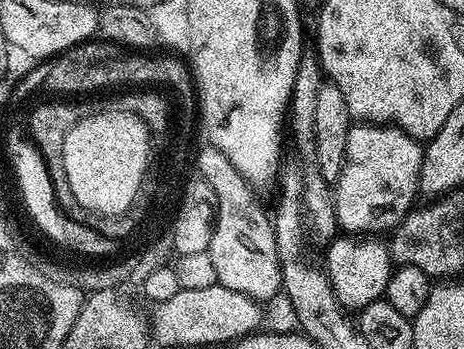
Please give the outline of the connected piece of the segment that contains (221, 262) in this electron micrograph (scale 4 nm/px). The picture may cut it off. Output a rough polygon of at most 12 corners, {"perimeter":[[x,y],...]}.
{"perimeter":[[210,144],[195,158],[217,192],[217,283],[280,293],[275,223],[256,187]]}

